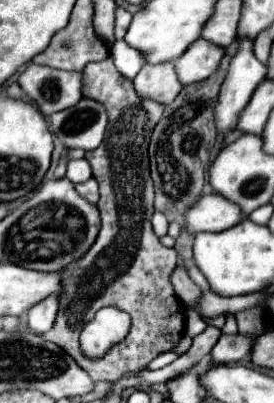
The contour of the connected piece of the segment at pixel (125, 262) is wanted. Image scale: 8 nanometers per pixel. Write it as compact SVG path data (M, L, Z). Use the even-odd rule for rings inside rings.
M111 55L107 57L107 61L97 61L83 69L83 95L101 101L109 113L109 125L107 125L103 145L99 145L99 149L93 149L91 153L85 155L87 161L91 163L93 177L99 181L101 199L97 207L101 213L101 231L97 235L97 241L91 245L91 249L79 261L73 261L71 265L67 265L65 291L59 299L59 313L57 313L55 327L43 335L43 339L53 341L61 349L65 349L77 361L77 365L91 375L93 381L111 381L111 383L119 381L127 373L147 369L149 361L153 361L157 355L165 351L173 351L185 333L185 309L169 281L173 269L177 267L177 251L163 247L151 227L153 181L149 177L147 149L151 141L151 131L163 117L165 105L159 105L157 101L151 101L151 99L141 99L133 89L133 81L121 77L121 83L119 83L119 77L121 75L113 65ZM101 307L117 307L121 311L127 311L133 317L133 327L127 339L115 345L101 361L89 361L79 351L79 333L81 333L81 327L87 323L87 319L91 319L91 315L95 315L95 311Z

